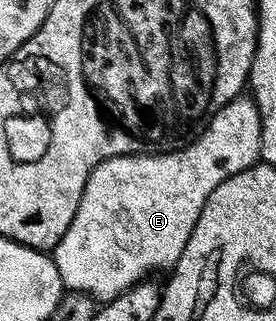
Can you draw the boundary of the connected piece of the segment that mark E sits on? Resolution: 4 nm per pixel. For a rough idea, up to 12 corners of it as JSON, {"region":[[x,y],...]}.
{"region":[[241,94],[176,152],[90,174],[50,252],[118,298],[178,262],[206,198],[259,160]]}

